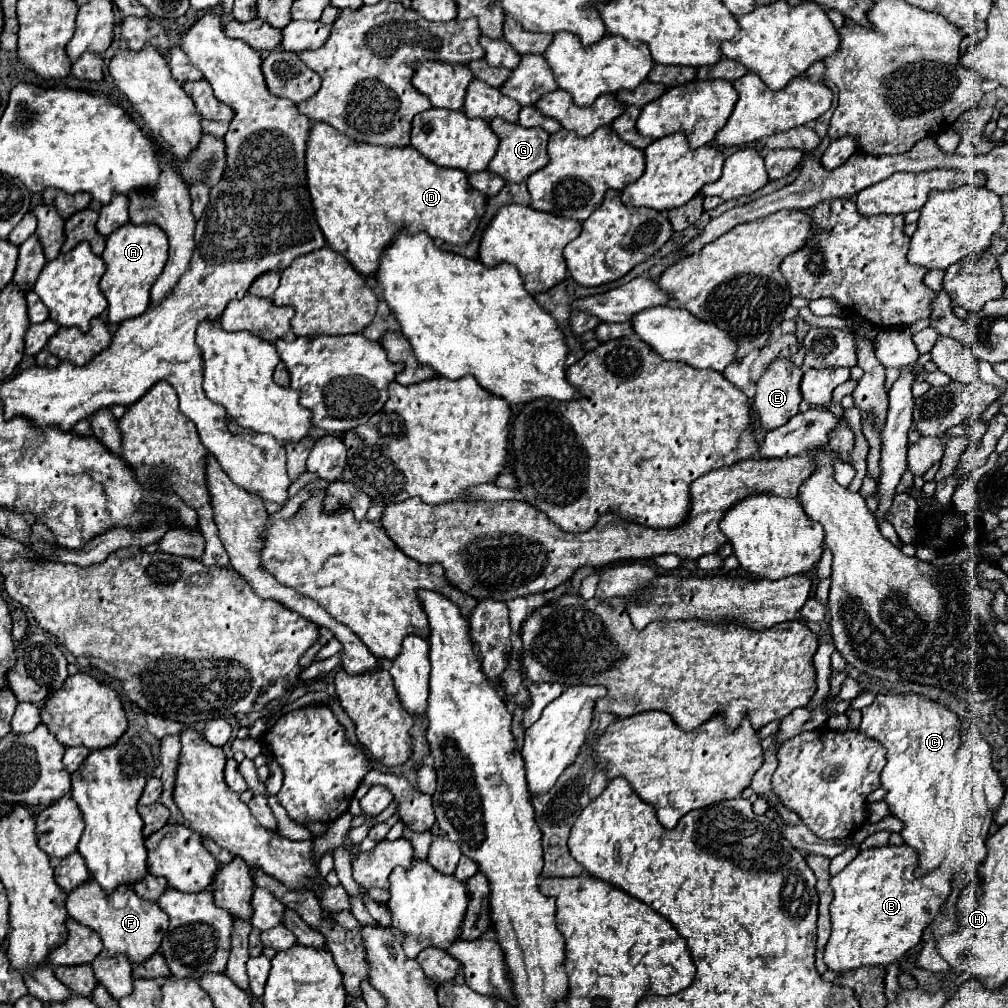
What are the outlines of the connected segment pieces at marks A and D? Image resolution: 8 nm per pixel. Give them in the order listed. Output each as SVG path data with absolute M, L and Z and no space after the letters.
M114 196L112 202L102 208L96 228L106 238L106 248L102 252L102 260L106 262L106 274L100 280L100 290L108 300L108 318L110 322L136 318L142 312L146 312L150 304L148 292L160 276L160 272L164 270L168 258L168 238L156 226L128 224L126 196Z
M314 122L310 126L306 144L306 176L314 218L320 224L328 246L348 258L362 276L376 272L380 250L394 238L402 224L408 224L412 234L424 230L432 238L440 238L450 244L464 244L472 238L486 206L486 196L468 184L466 172L458 168L440 168L420 156L412 146L398 148L354 142L326 122Z

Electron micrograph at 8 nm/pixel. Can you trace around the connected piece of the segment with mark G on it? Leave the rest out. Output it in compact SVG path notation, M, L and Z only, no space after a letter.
M494 118L490 122L490 128L500 138L500 144L498 144L496 156L488 164L488 172L502 176L506 182L524 182L528 180L530 174L534 174L536 170L548 164L548 154L546 154L548 134L542 128L528 130L528 128L522 128L520 124L508 124L506 120L500 120L500 118Z

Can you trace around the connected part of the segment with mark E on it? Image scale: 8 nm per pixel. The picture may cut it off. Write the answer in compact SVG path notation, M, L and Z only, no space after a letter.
M774 360L756 384L754 410L764 430L772 430L798 414L802 370L790 360Z

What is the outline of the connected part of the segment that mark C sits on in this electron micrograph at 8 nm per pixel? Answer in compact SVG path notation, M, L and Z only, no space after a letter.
M878 694L874 702L866 708L862 708L862 722L860 732L864 732L868 738L878 740L888 750L888 762L882 770L882 788L888 790L886 802L890 808L890 814L900 818L904 822L902 838L908 846L918 850L920 854L920 866L918 874L926 874L932 868L940 866L940 862L946 858L950 832L954 828L954 816L948 806L948 784L950 784L950 772L954 768L956 750L960 746L960 734L962 724L960 718L946 708L944 704L926 698L924 694Z

